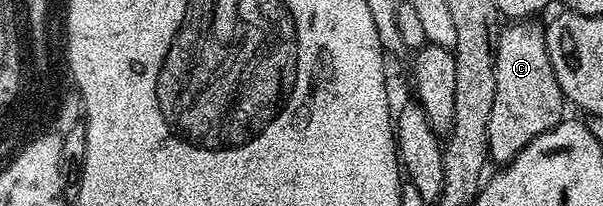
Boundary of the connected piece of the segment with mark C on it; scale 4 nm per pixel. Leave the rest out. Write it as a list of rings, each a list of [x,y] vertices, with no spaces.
[[[517,20],[498,33],[495,43],[497,63],[495,64],[495,104],[491,108],[489,121],[489,158],[497,164],[510,162],[519,151],[527,148],[535,136],[555,128],[563,121],[561,114],[567,107],[567,99],[559,88],[559,80],[551,68],[551,56],[545,43],[545,26],[537,20]]]

